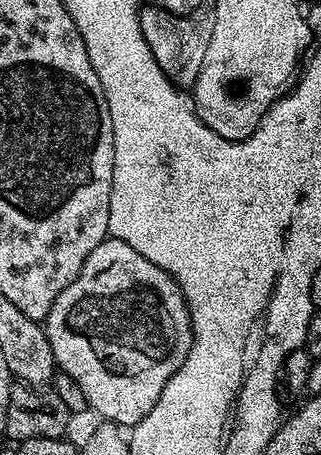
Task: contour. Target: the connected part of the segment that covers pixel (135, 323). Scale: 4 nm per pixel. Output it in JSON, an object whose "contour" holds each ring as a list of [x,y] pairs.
{"contour":[[[114,238],[103,240],[101,246],[97,246],[97,250],[93,250],[93,254],[89,254],[89,258],[85,258],[85,266],[81,266],[81,274],[73,282],[69,282],[69,286],[65,286],[65,290],[61,290],[61,294],[57,294],[57,302],[53,302],[53,310],[49,310],[45,327],[49,346],[53,346],[56,369],[69,374],[69,378],[73,378],[73,382],[77,382],[77,386],[81,386],[81,394],[85,394],[88,409],[92,413],[95,411],[97,415],[103,416],[99,418],[120,426],[139,424],[141,418],[145,418],[145,414],[149,414],[149,410],[153,410],[153,406],[157,406],[157,398],[161,398],[161,390],[165,390],[165,382],[169,382],[169,378],[173,378],[173,374],[177,374],[177,370],[185,362],[193,343],[191,315],[187,309],[187,299],[184,298],[179,283],[168,272],[161,270],[161,266],[153,266],[153,262],[149,262],[149,258],[137,254],[137,250],[133,250],[133,246]]]}

